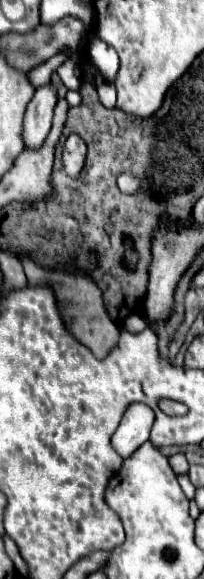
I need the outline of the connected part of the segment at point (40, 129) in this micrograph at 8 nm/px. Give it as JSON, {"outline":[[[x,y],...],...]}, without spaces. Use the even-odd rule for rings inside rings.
{"outline":[[[52,81],[36,89],[24,117],[24,147],[32,149],[42,145],[42,141],[50,131],[56,101],[58,101],[58,89],[56,85],[52,85]]]}

